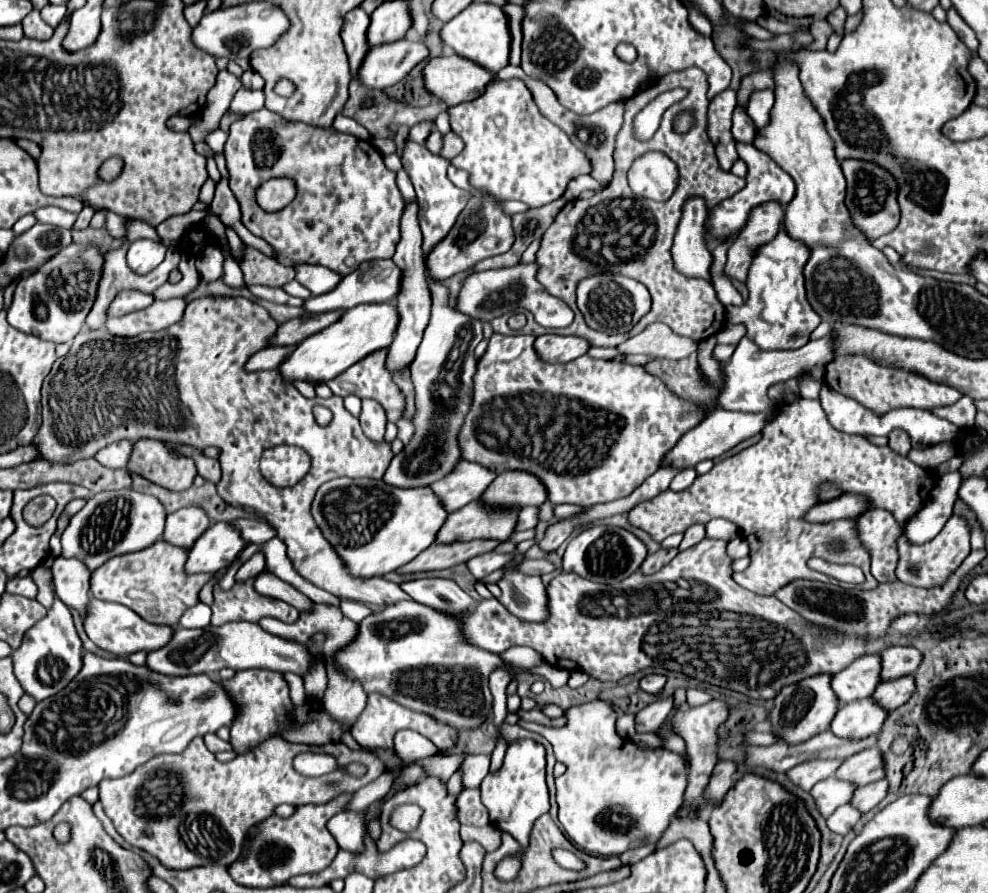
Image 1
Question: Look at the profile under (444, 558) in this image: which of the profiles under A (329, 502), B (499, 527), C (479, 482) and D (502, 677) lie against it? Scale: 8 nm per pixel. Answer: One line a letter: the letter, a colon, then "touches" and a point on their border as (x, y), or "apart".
A: touches (415, 556)
B: touches (468, 540)
C: apart
D: apart

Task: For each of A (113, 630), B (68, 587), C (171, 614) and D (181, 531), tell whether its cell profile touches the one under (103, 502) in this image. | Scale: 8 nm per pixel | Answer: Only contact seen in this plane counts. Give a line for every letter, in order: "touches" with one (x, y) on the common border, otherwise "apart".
A: apart
B: touches (78, 560)
C: touches (126, 552)
D: touches (164, 525)

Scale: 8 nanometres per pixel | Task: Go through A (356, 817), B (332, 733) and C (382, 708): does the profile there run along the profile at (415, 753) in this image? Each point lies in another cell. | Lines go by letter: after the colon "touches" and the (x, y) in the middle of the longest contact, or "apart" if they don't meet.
A: apart
B: apart
C: touches (416, 732)

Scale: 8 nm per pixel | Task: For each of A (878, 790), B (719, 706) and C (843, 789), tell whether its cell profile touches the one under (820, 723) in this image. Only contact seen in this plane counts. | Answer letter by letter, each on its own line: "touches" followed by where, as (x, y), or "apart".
A: apart
B: apart
C: apart

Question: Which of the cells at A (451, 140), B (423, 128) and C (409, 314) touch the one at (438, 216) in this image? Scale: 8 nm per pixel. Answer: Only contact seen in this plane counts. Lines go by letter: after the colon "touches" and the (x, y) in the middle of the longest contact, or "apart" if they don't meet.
A: touches (444, 157)
B: touches (415, 142)
C: touches (420, 229)

